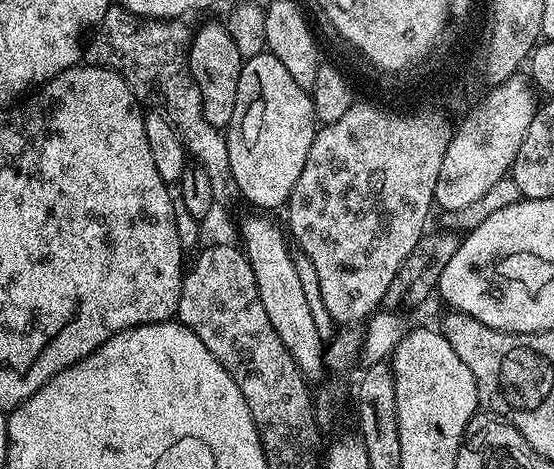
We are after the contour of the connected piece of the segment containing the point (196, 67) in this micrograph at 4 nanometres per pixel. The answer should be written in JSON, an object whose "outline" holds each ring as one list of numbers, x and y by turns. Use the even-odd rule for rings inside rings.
{"outline":[[221,22,206,23,199,31,193,32,188,58,190,72,200,89,204,117,208,125,219,129,229,127,232,113,236,113,236,87,240,85,240,73,244,62,240,49,236,49,232,37,228,37]]}

